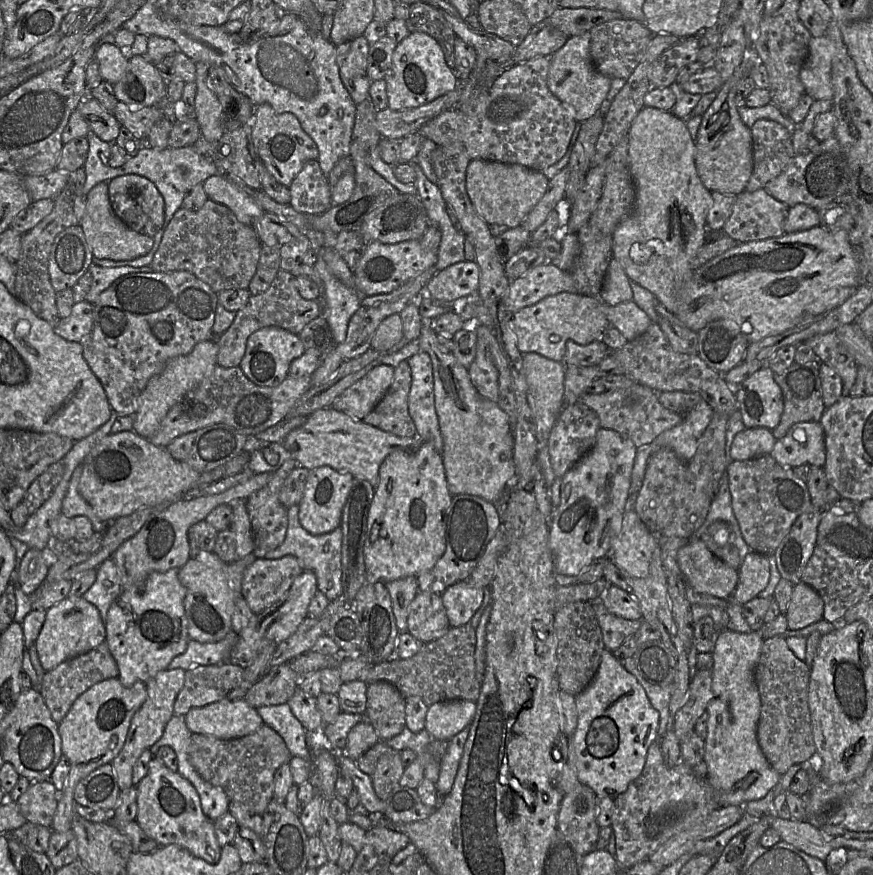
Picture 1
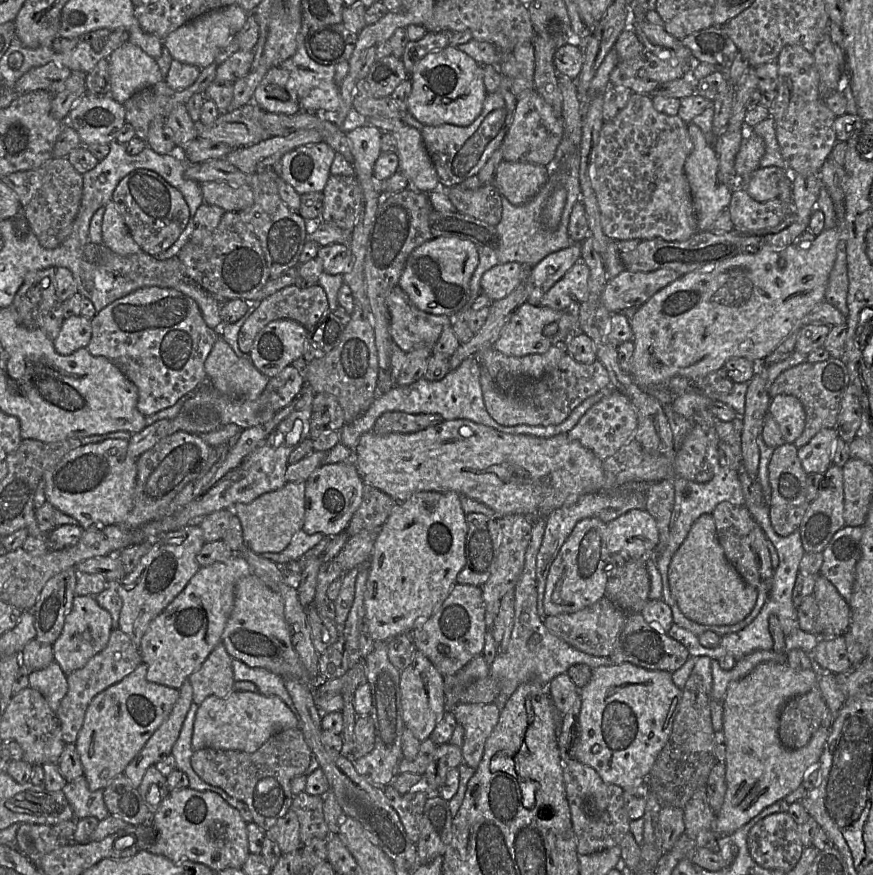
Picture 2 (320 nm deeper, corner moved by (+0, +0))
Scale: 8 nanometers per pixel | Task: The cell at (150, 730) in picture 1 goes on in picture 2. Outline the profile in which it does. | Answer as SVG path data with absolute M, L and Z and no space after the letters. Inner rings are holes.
M188 679L179 689L179 698L171 713L161 726L153 733L141 751L127 765L124 776L138 788L150 766L156 765L166 756L171 755L183 722L193 703L193 689Z

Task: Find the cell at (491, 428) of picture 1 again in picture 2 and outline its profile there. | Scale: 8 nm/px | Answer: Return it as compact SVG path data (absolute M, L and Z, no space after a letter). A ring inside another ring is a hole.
M432 238L409 255L398 286L418 309L433 315L450 317L467 305L470 280L478 263L478 247L473 242L457 238Z

